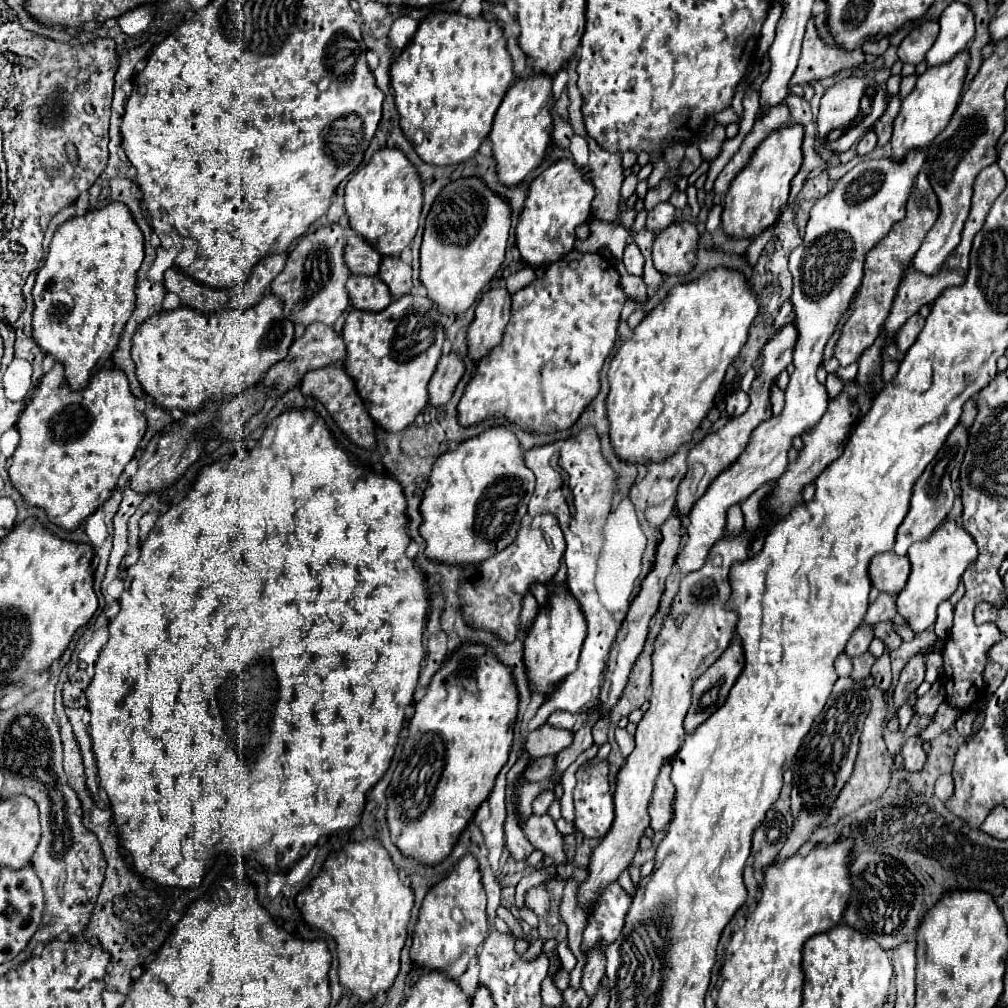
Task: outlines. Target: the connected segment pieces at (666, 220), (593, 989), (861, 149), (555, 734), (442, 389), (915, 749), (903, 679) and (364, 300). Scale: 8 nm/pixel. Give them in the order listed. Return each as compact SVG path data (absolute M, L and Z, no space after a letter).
M661 202L661 204L657 204L657 206L649 212L645 228L653 230L653 232L659 232L659 230L667 228L667 226L673 222L673 216L675 216L673 204L671 204L671 202Z
M593 950L589 952L587 964L583 968L583 978L581 978L581 988L587 992L589 998L597 994L603 976L605 976L605 956L601 954L601 950Z
M869 130L869 132L859 140L859 144L857 144L857 152L859 152L861 156L865 156L865 154L869 154L875 146L877 146L877 134L875 134L873 130Z
M543 724L541 728L537 728L529 734L525 750L531 758L555 756L561 750L565 750L572 740L573 732L571 730L551 728L549 724Z
M449 352L447 358L441 358L437 364L437 370L429 382L429 402L433 406L441 406L441 404L449 402L463 372L465 372L465 362L461 360L461 356L457 352Z
M911 736L911 738L905 742L901 754L903 754L903 760L905 760L903 766L905 766L907 770L921 770L921 766L923 766L925 760L927 760L927 756L925 756L925 752L923 752L923 740L921 740L921 736Z
M917 654L915 658L911 658L907 662L907 666L901 670L901 676L899 676L899 682L895 686L895 692L893 692L893 708L895 712L909 700L909 696L913 692L917 692L917 688L921 686L925 678L925 664L923 664L923 656Z
M349 276L347 292L357 310L381 312L391 302L389 288L381 284L379 276Z

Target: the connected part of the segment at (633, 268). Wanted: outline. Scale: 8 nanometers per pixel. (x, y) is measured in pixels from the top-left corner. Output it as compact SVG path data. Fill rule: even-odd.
M627 244L625 246L625 252L623 252L623 264L625 264L625 270L633 276L641 276L643 274L643 256L637 248L637 244Z

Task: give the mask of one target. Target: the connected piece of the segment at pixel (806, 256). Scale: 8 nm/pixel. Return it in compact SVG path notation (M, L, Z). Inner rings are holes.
M923 150L909 152L905 160L863 160L855 168L851 168L839 180L839 184L813 206L805 240L791 252L789 258L789 270L793 274L791 304L795 308L799 340L793 352L795 372L791 374L789 386L785 390L783 412L779 416L771 416L753 430L749 446L737 458L737 462L729 466L729 470L721 472L711 482L707 492L693 504L689 512L685 544L675 558L679 574L689 574L705 564L709 550L723 536L727 510L733 504L747 500L767 480L777 480L787 468L787 452L791 450L793 438L803 436L823 418L829 396L825 386L815 378L823 348L863 280L863 264L867 252L883 236L887 236L899 220L905 218L905 206L923 162Z

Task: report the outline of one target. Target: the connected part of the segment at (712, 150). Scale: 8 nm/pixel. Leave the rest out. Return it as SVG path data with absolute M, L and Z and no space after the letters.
M717 124L713 134L707 136L705 140L699 142L699 148L701 148L701 154L705 160L713 160L717 154L719 154L719 148L721 148L721 142L725 140L725 126Z

